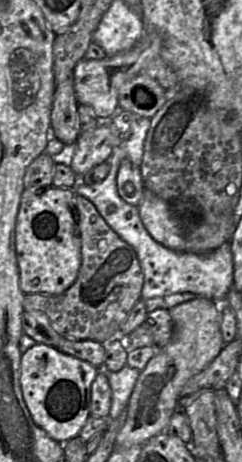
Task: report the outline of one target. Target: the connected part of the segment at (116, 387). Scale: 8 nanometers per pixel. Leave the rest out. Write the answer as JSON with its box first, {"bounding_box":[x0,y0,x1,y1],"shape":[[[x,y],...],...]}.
{"bounding_box":[100,365,141,418],"shape":[[[104,365],[100,366],[105,372],[111,388],[111,407],[109,417],[117,418],[127,407],[129,398],[134,390],[141,371],[125,365],[117,372],[108,371]]]}

